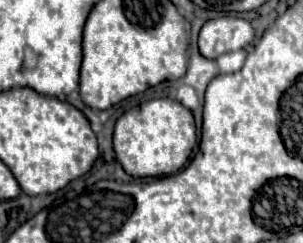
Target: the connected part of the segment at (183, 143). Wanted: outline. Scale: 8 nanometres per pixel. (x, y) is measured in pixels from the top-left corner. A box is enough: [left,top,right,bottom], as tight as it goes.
[113,99,195,177]

